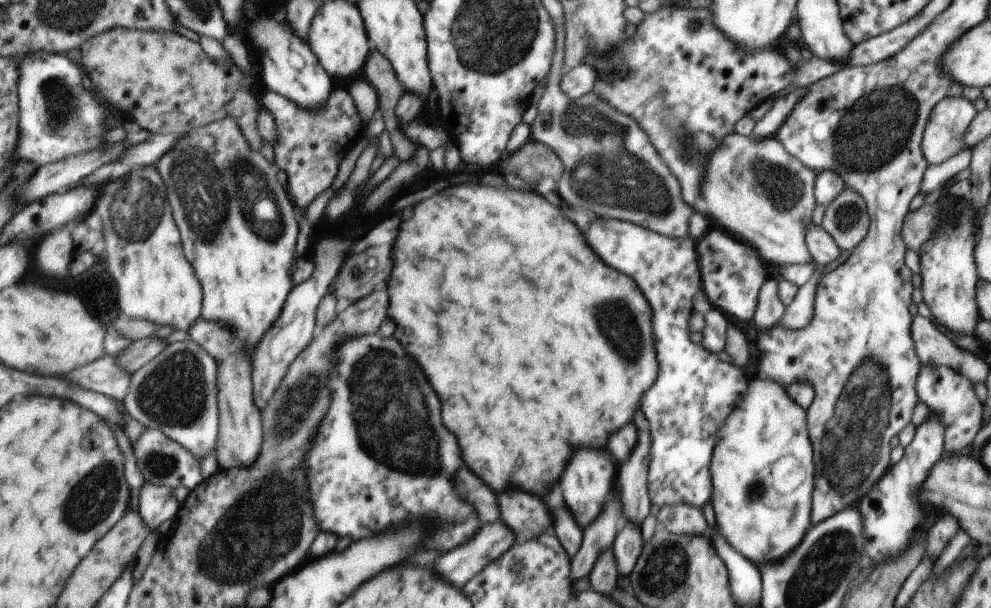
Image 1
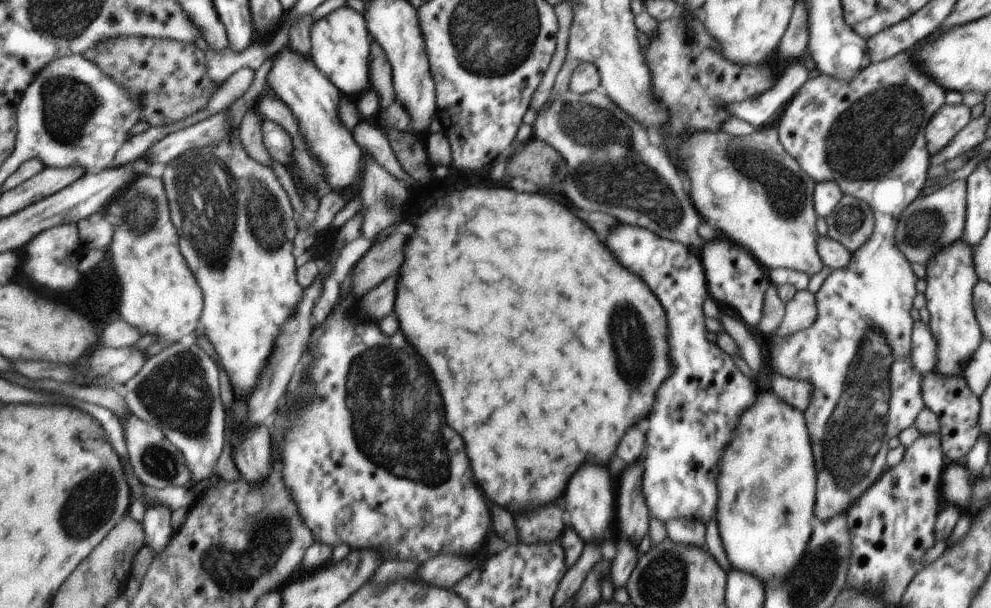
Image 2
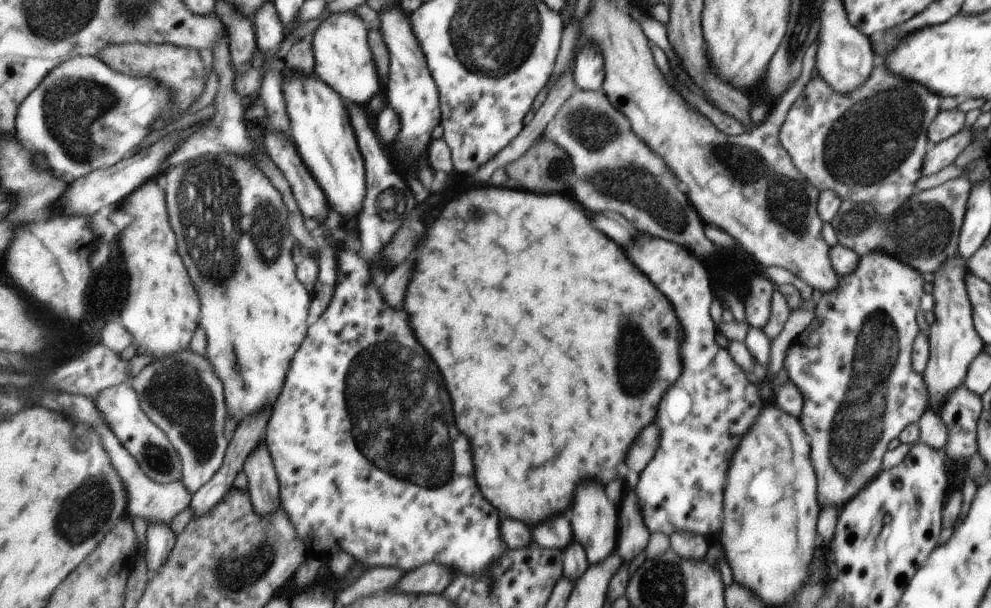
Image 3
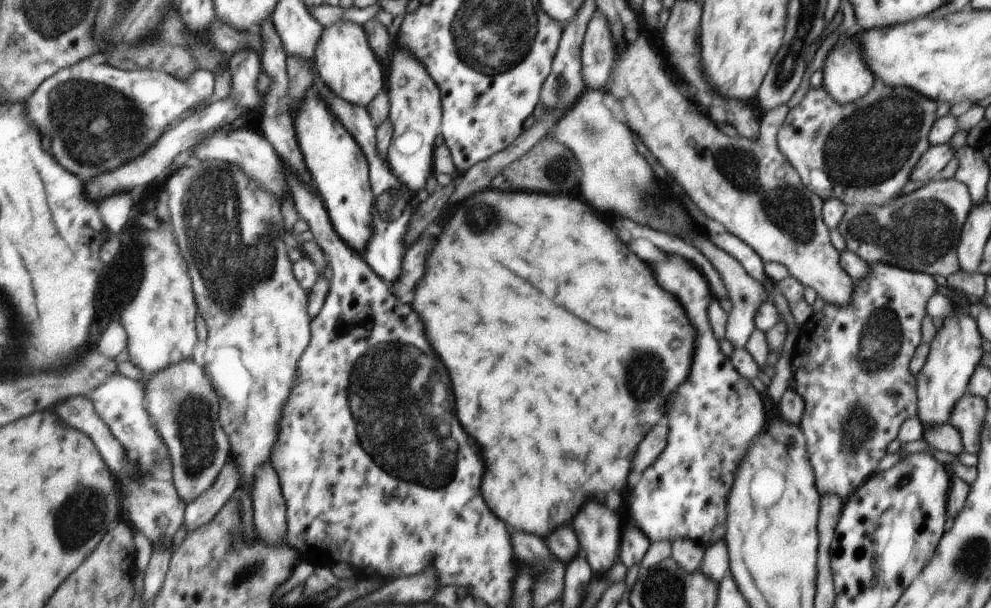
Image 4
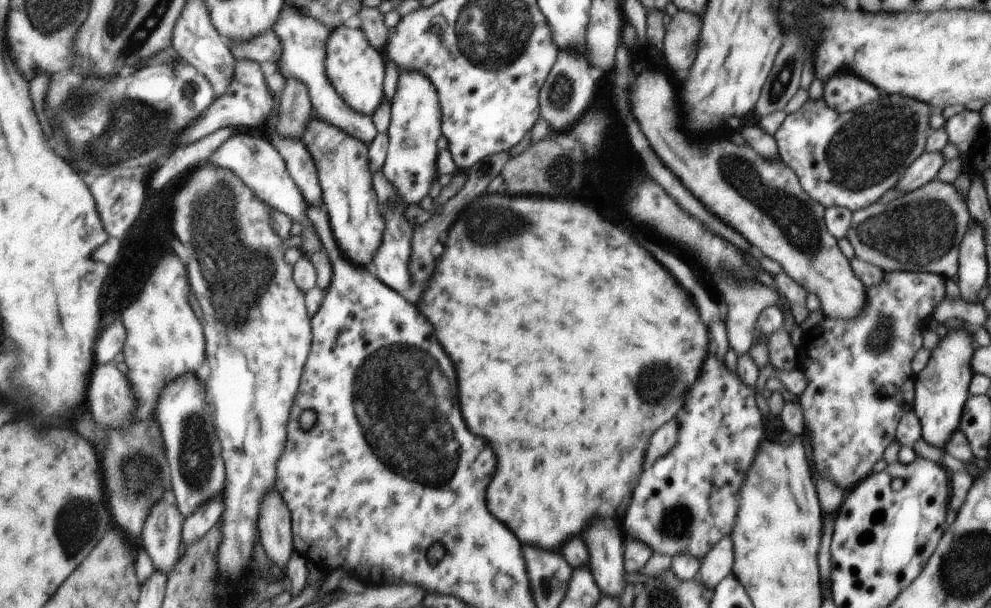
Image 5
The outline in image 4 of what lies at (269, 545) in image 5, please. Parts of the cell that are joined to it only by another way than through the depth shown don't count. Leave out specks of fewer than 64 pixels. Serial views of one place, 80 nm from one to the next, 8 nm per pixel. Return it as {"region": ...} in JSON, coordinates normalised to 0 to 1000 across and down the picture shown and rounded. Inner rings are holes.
{"region":[[[267,763],[259,773],[257,780],[257,796],[255,796],[255,822],[254,832],[257,832],[255,844],[255,855],[259,859],[259,875],[263,878],[263,885],[269,891],[268,896],[280,895],[286,888],[286,882],[291,878],[291,855],[290,844],[291,836],[289,831],[289,822],[287,821],[287,813],[285,808],[285,799],[282,796],[282,783],[277,776],[277,770],[273,763]]]}

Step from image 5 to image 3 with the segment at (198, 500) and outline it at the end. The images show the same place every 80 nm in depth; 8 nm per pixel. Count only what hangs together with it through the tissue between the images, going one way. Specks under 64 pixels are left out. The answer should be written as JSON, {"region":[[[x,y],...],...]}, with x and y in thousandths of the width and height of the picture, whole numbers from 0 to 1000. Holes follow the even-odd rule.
{"region":[[[189,574],[164,590],[152,592],[137,620],[131,625],[131,630],[141,655],[141,666],[146,681],[166,709],[179,743],[184,750],[186,785],[183,791],[196,814],[202,799],[210,794],[225,766],[232,732],[231,724],[227,720],[227,684],[230,671],[226,632],[220,620],[215,597],[209,584]]]}

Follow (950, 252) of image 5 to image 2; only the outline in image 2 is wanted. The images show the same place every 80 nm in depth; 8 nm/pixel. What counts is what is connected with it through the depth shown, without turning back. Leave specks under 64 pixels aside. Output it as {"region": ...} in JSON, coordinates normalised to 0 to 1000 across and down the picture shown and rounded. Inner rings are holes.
{"region":[[[962,296],[954,309],[933,326],[924,326],[909,352],[902,396],[906,408],[909,408],[917,434],[923,431],[933,438],[949,408],[971,391],[974,355],[976,355],[976,298]],[[850,319],[831,360],[834,388],[848,398],[858,416],[871,405],[880,385],[880,344],[873,331],[859,321]]]}

